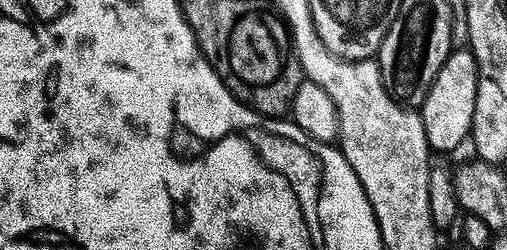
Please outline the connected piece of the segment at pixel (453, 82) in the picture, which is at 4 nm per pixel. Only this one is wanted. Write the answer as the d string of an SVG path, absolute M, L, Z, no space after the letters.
M469 49L451 50L440 73L428 89L426 100L420 104L420 114L426 140L438 151L454 151L462 142L467 142L474 126L474 102L478 96L478 66Z

